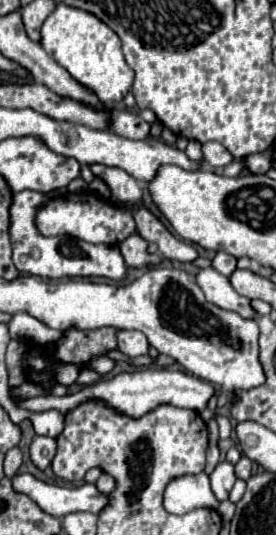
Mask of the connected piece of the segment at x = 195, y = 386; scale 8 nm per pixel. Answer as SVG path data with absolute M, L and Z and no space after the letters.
M143 369L143 371L135 371L135 373L121 373L111 381L97 383L93 387L85 387L75 395L33 397L33 399L23 399L17 405L27 409L27 411L57 409L61 413L69 413L71 409L75 409L75 405L81 405L83 401L103 399L113 409L119 409L119 413L127 413L129 417L141 417L143 413L149 413L151 409L155 409L157 405L163 405L163 403L201 413L201 411L205 411L205 407L213 395L215 395L215 387L211 383L195 377L195 375L189 375L189 373L183 373L177 369Z

